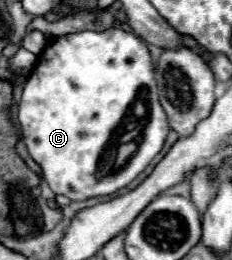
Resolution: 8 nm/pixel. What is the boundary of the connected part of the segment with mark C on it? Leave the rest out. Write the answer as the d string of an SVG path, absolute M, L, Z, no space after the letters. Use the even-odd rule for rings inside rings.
M109 28L105 32L79 32L55 38L41 54L29 74L19 102L19 124L23 142L31 158L41 166L43 180L53 194L63 194L71 200L87 200L93 196L109 196L133 182L149 162L161 152L169 134L167 114L157 98L155 70L147 44L133 32ZM135 142L137 150L123 162L117 162L117 152L123 144Z

